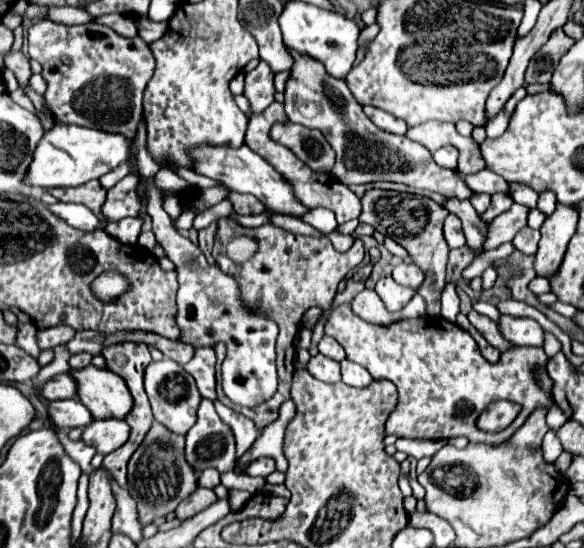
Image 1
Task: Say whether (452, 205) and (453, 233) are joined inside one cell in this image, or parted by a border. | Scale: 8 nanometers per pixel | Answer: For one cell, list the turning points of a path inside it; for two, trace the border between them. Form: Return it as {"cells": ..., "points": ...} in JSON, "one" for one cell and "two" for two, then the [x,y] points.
{"cells":"two","points":[[449,213],[456,215],[457,219],[460,219],[460,222],[462,223],[462,230],[464,231],[464,236],[467,244]]}

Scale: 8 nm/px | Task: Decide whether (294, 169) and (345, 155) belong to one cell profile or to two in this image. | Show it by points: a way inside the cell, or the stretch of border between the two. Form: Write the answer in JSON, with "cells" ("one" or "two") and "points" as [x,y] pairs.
{"cells":"two","points":[[331,174],[333,175],[333,177],[336,177],[336,180],[339,180],[342,184],[351,187]]}

